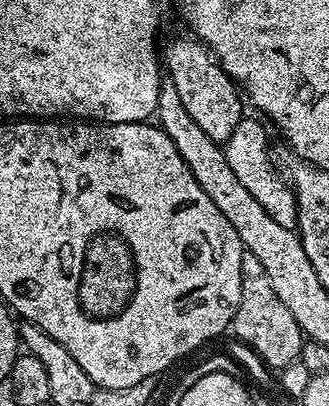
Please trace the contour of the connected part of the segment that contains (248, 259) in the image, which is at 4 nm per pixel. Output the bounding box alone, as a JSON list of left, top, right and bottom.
[232,252,304,371]

